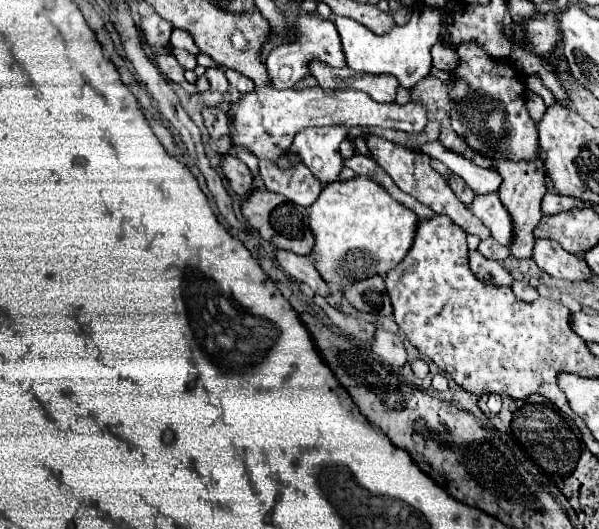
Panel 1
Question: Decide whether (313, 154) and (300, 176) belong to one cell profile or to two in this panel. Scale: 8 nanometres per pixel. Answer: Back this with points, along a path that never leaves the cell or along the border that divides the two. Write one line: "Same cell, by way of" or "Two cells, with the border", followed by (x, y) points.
Two cells, with the border (301, 163), (303, 165), (306, 165), (310, 169), (310, 172), (312, 172), (313, 177), (316, 177), (317, 181), (320, 181), (323, 187)

